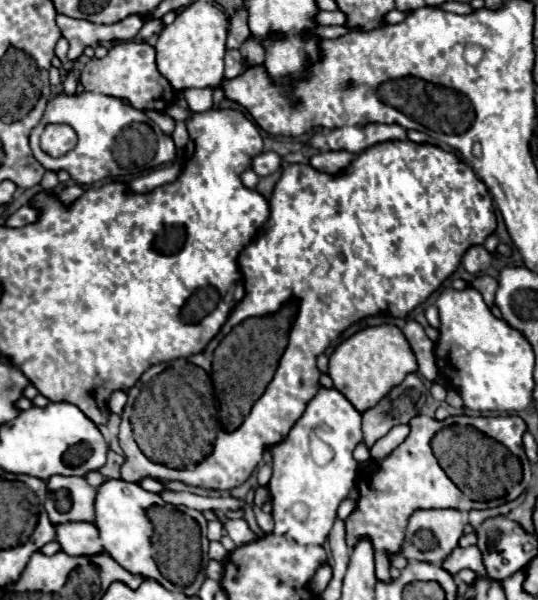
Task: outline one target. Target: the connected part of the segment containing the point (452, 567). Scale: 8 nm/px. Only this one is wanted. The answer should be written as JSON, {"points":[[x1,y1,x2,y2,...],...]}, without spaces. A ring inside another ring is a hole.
{"points":[[475,545,467,547,467,549,455,547,453,555,449,555,449,559,445,559,445,563,441,563,441,567,447,573,451,573,453,577,457,577,457,573,465,567,473,569,477,575,487,575,485,567,483,567,483,561,481,561,481,551]]}

